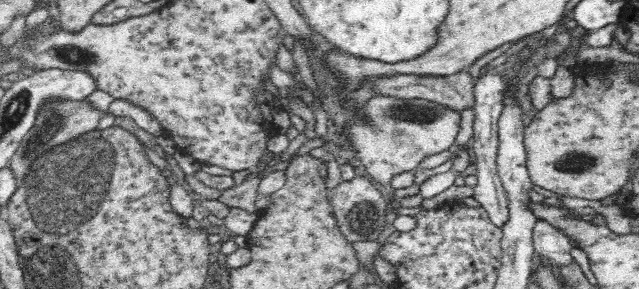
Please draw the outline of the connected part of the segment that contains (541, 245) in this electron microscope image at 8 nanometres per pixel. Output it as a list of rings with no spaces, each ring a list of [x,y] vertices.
[[[538,218],[533,225],[532,241],[535,253],[554,262],[554,265],[567,264],[572,257],[569,251],[572,248],[567,237],[560,228],[550,222]]]

